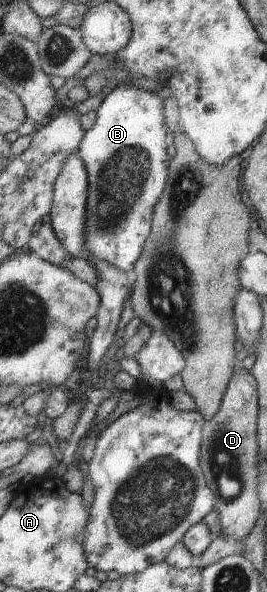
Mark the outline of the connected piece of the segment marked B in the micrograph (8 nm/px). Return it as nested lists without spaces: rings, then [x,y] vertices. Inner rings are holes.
[[[131,85],[115,87],[97,109],[98,117],[94,127],[84,135],[79,155],[84,160],[89,175],[90,197],[88,202],[89,235],[86,247],[94,251],[94,259],[114,263],[122,271],[133,274],[136,262],[143,258],[145,243],[153,229],[155,207],[165,194],[169,182],[169,163],[166,147],[171,141],[169,120],[166,119],[166,94],[154,93]]]

